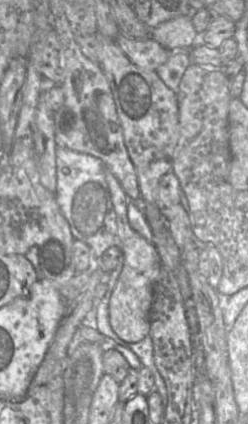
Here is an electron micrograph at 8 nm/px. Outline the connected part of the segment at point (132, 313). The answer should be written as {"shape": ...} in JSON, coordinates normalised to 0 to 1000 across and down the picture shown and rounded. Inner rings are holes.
{"shape":[[[423,399],[423,417],[468,505],[472,578],[500,606],[492,639],[440,710],[440,757],[456,781],[508,807],[560,807],[605,781],[601,733],[617,710],[617,679],[641,653],[653,620],[617,573],[540,545],[516,521],[520,469],[464,413]]]}

